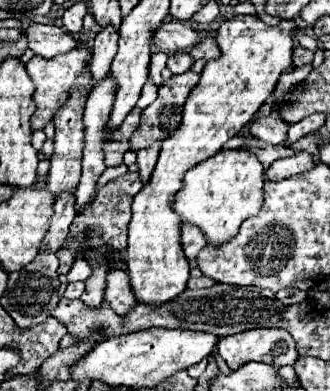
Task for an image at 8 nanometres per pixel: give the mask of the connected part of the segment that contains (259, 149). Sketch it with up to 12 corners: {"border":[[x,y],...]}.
{"border":[[246,138],[248,152],[268,166],[274,160],[292,156],[288,144],[268,144]]}

